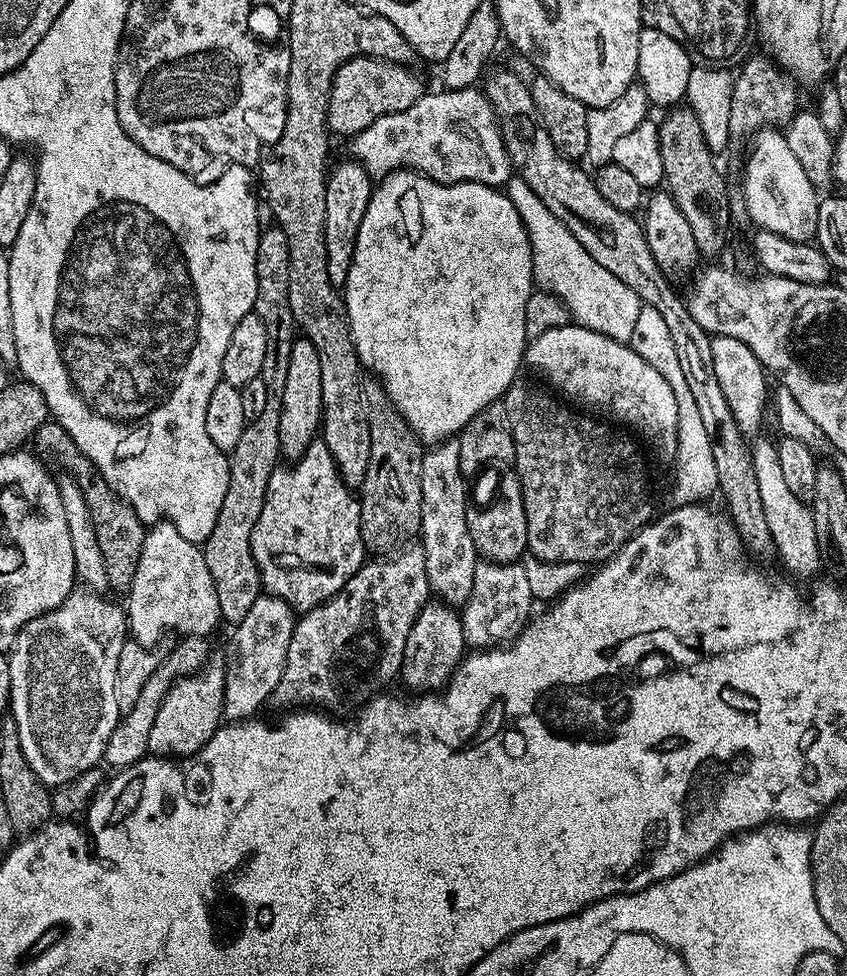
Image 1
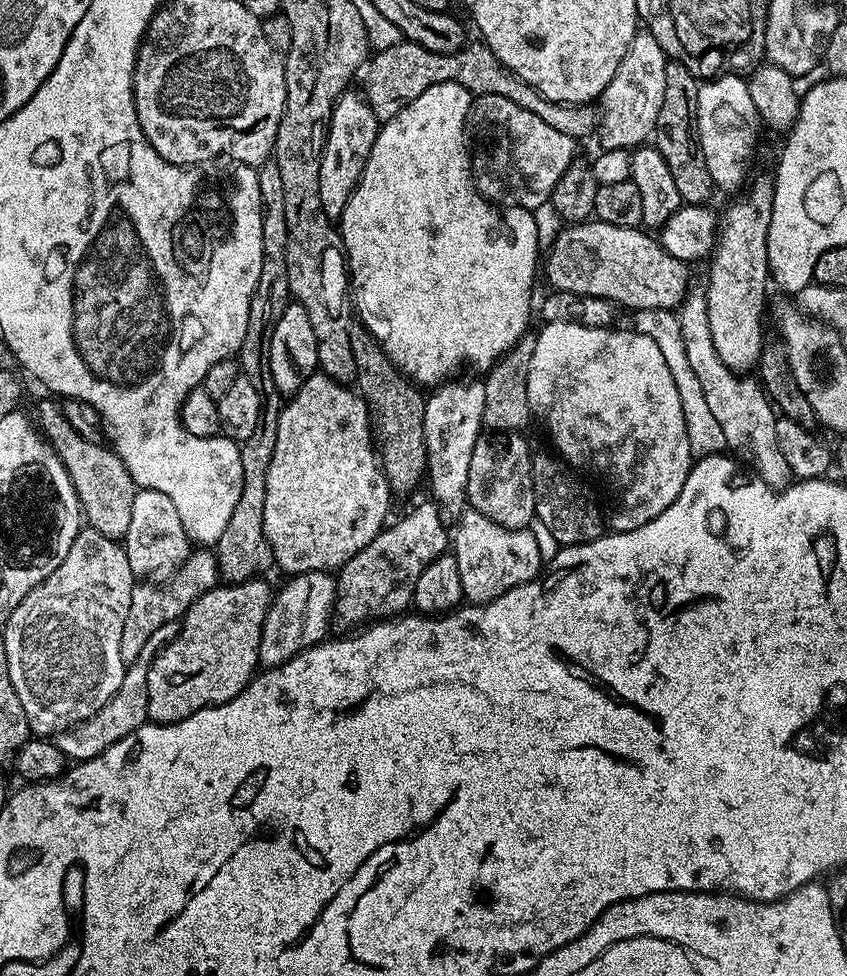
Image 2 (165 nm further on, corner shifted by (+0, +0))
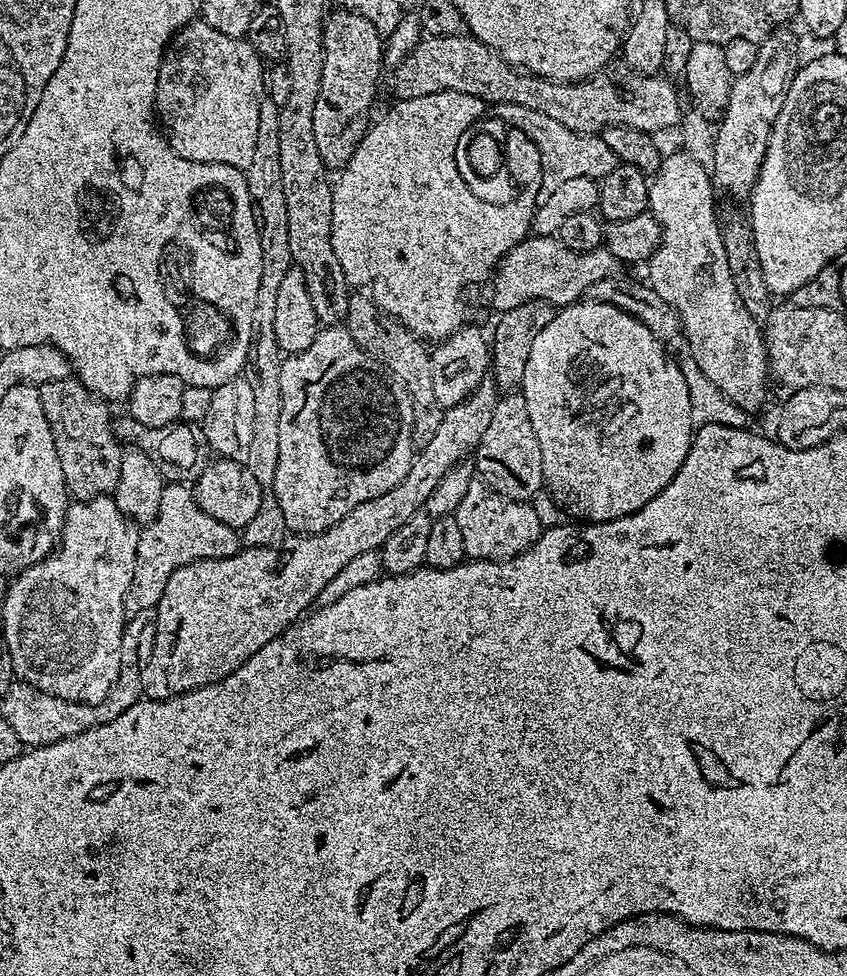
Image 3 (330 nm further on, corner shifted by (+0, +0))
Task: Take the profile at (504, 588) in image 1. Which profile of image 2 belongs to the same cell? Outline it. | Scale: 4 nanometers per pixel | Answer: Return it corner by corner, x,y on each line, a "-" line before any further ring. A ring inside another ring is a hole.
466,510
455,523
450,548
458,562
464,600
474,604
486,604
516,586
537,579
542,572
538,544
528,528
498,526
486,514
473,510

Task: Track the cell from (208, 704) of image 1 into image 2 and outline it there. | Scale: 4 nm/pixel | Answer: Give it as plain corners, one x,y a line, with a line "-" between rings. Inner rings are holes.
257,578
241,584
221,583
184,611
179,634
148,666
146,698
151,723
176,724
198,710
230,702
252,681
260,664
262,622
274,595
274,588
266,581

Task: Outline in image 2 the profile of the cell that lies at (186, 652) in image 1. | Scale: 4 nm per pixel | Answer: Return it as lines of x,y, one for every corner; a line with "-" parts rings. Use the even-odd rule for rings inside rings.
176,622
158,626
158,630
154,630
154,634
150,634
146,646
142,646
142,654
138,654
138,658
134,658
134,662
125,667
122,686
118,686
118,690
114,690
114,698
110,698
110,702
106,702
106,706
102,706
102,710
98,710
98,714
86,718
81,724
75,724
73,728
67,728
66,731
55,737
54,742
58,746
58,750
62,750
62,754
67,756
69,761
79,762
94,758
105,752
110,746
114,746
114,742
126,738
126,734
138,730
138,726
146,723
148,720
148,699
146,698
148,666
152,663
156,653
165,648
179,632
180,625

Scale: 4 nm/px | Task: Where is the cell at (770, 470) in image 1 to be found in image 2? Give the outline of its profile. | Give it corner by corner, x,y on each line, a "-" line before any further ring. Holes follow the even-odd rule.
689,291
678,309
678,315
686,358
689,359
698,382
702,382
702,394
706,394
706,402
710,405
715,420
722,425
722,431
726,434
727,451
743,461
771,488
787,488
793,483
794,477
790,466
786,466
782,449
778,447
778,413
763,387
751,375
731,372
726,362
718,358
718,350
714,350
714,338
710,338
707,295
703,291

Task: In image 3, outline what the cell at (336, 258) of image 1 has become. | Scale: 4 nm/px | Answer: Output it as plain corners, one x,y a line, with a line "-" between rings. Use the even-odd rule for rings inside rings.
347,10
339,11
329,11
324,22
322,82
318,86
318,102
314,102
314,142
329,170
343,170
354,150
358,150
370,127
368,115
376,100
382,71
382,65
376,61
376,47
382,38
374,30
374,22
366,22
366,18
358,18
358,14

